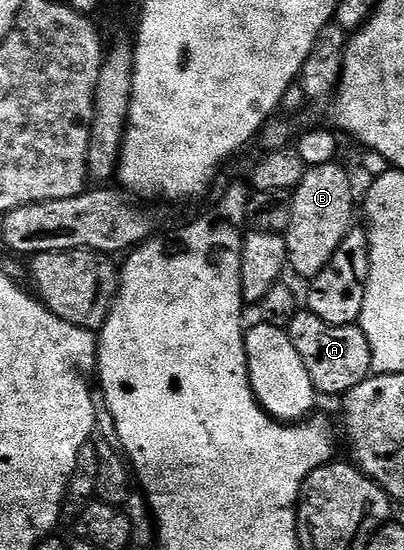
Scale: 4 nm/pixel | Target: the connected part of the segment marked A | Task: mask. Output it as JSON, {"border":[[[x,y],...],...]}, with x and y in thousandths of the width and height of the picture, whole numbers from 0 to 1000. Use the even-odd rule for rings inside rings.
{"border":[[[743,562],[715,578],[708,600],[718,620],[728,620],[728,635],[738,635],[738,649],[748,649],[748,664],[757,664],[757,678],[767,678],[767,693],[777,693],[795,720],[849,722],[859,711],[876,707],[876,700],[906,693],[923,680],[916,620],[906,620],[906,605],[896,605],[889,591],[817,591],[775,565]]]}

